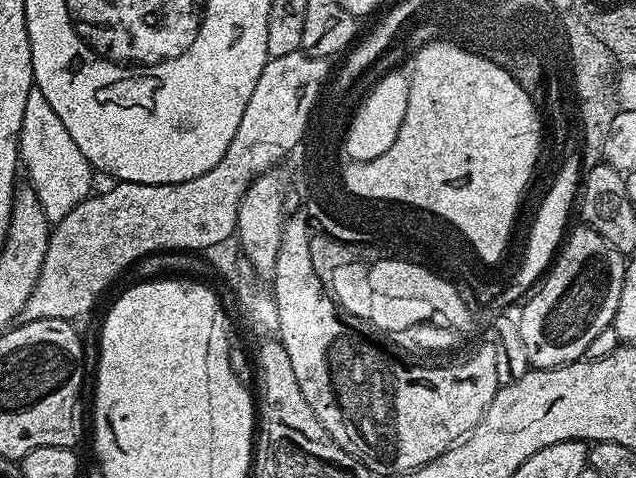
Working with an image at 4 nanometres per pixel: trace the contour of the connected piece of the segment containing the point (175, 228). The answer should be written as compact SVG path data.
M304 50L270 58L263 66L263 74L259 74L259 82L255 82L255 90L247 102L247 110L243 110L239 130L235 130L235 138L231 138L231 146L227 146L227 154L223 154L223 158L219 158L219 162L215 162L207 174L174 184L140 184L123 180L114 183L114 188L98 196L90 194L76 204L71 214L52 225L47 258L43 262L43 270L39 270L39 282L35 282L35 290L31 290L31 298L27 298L27 306L23 306L20 319L76 321L76 316L85 316L96 306L105 287L136 260L152 252L169 252L172 248L177 252L201 254L215 242L234 236L241 199L250 184L283 159L289 148L306 139L310 117L331 76L329 64L328 59L309 56Z

